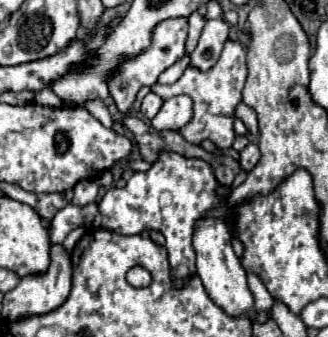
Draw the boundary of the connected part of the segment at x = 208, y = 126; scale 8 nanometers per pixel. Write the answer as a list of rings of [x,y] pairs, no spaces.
[[[226,41],[222,55],[212,69],[200,71],[200,69],[188,67],[176,83],[172,83],[172,85],[154,83],[150,89],[162,99],[170,99],[176,95],[188,95],[194,101],[194,115],[192,115],[190,123],[186,123],[180,129],[180,135],[192,145],[202,145],[202,141],[210,139],[220,151],[226,151],[232,147],[232,141],[236,139],[234,111],[236,111],[238,103],[242,101],[242,89],[246,83],[246,75],[248,75],[248,67],[246,67],[244,45],[238,41]]]

